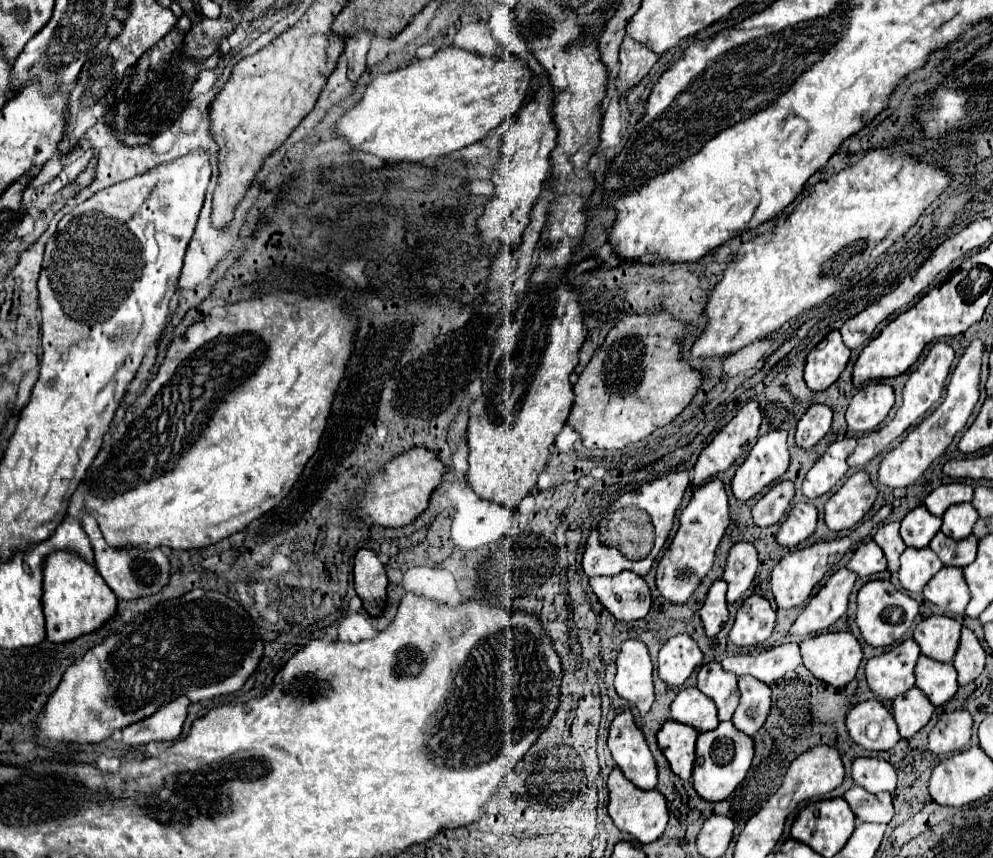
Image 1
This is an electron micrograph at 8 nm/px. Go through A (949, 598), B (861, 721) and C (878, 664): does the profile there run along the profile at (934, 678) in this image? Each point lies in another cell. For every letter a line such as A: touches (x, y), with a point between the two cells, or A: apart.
A: apart
B: apart
C: touches (913, 670)

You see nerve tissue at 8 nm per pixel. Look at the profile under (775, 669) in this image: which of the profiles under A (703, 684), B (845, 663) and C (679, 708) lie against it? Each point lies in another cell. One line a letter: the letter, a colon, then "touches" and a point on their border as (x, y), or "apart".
A: touches (728, 671)
B: touches (799, 652)
C: apart

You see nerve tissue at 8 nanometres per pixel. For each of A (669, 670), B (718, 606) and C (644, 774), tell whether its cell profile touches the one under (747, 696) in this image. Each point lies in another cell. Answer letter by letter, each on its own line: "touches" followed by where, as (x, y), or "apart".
A: apart
B: apart
C: apart

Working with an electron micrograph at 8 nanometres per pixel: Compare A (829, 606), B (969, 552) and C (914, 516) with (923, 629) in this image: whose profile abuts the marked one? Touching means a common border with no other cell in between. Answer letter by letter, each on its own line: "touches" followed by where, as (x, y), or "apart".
A: apart
B: apart
C: apart

